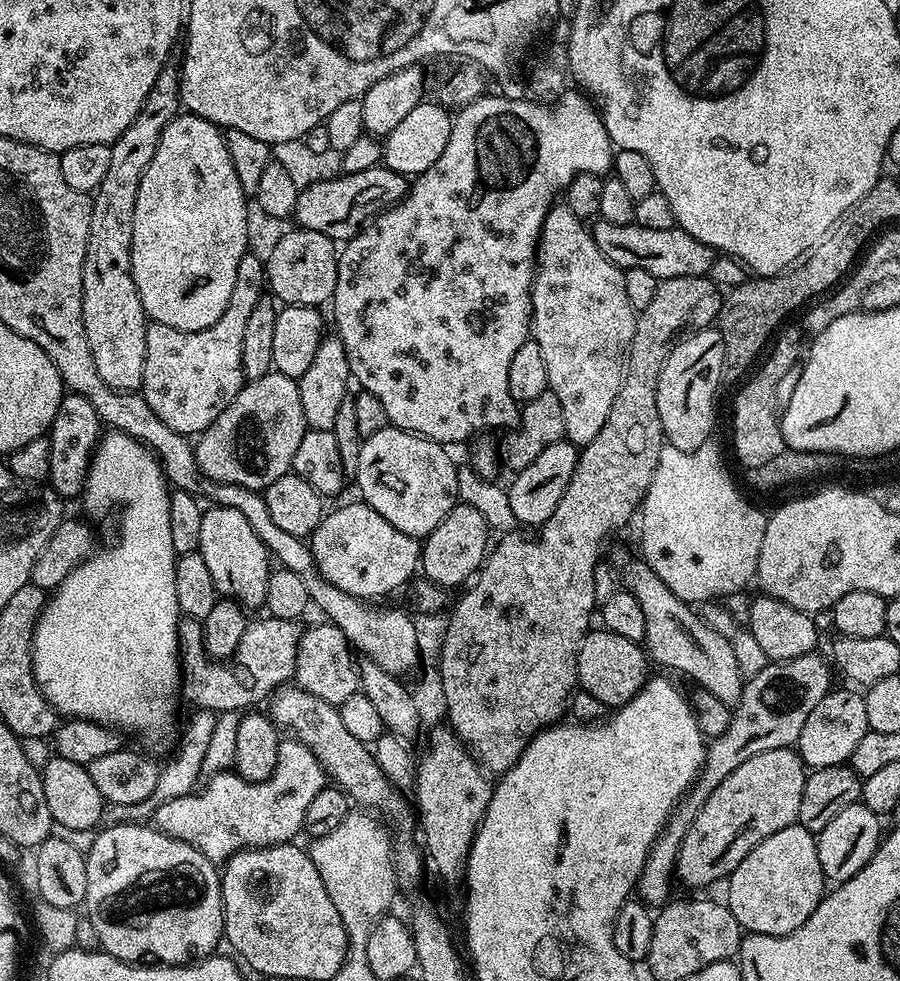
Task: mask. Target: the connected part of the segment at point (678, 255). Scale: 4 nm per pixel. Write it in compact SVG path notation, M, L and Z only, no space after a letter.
M597 219L591 225L590 231L594 246L598 246L598 250L602 250L606 258L610 258L610 262L622 269L646 270L649 274L654 274L658 282L670 278L707 276L710 266L718 259L713 249L698 242L698 238L686 234L686 230L678 226L670 230L650 230L647 226L638 226L635 222L618 226L618 222Z

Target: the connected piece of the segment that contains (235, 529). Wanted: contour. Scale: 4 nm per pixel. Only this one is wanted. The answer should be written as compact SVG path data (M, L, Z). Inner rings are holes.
M221 504L205 507L199 554L206 558L210 578L214 578L217 593L221 597L235 600L245 610L264 608L270 553L262 538L254 534L250 522L246 522L246 514Z

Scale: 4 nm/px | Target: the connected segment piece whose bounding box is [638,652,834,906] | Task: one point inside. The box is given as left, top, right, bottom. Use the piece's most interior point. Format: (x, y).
(774, 704)

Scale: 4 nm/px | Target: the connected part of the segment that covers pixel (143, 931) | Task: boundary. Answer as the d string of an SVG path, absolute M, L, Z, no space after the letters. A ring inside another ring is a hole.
M112 822L109 828L103 828L101 827L91 837L91 839L93 838L92 845L86 848L84 857L86 892L83 903L86 907L88 906L86 917L93 923L94 930L97 931L99 947L114 958L129 962L140 962L145 959L143 956L153 956L153 961L161 964L190 964L213 955L219 949L216 947L224 940L224 907L222 906L222 890L220 889L220 872L217 865L213 864L210 858L206 858L206 854L194 850L194 846L190 846L178 838L170 838L165 832L158 831L148 822Z

